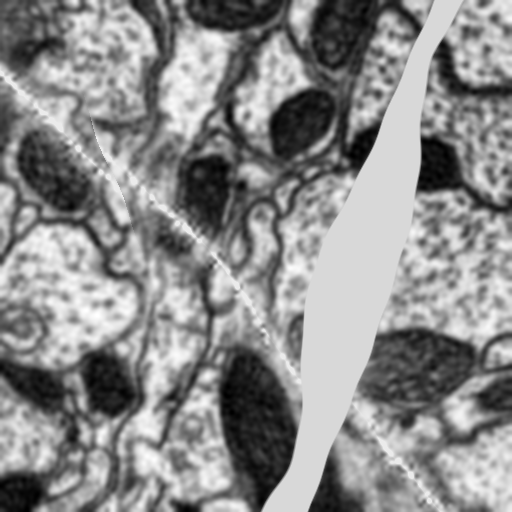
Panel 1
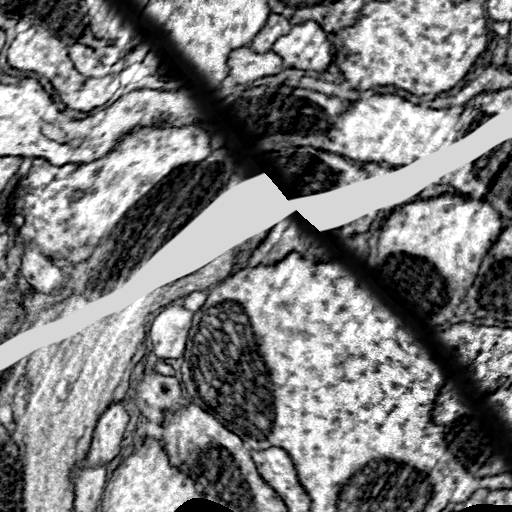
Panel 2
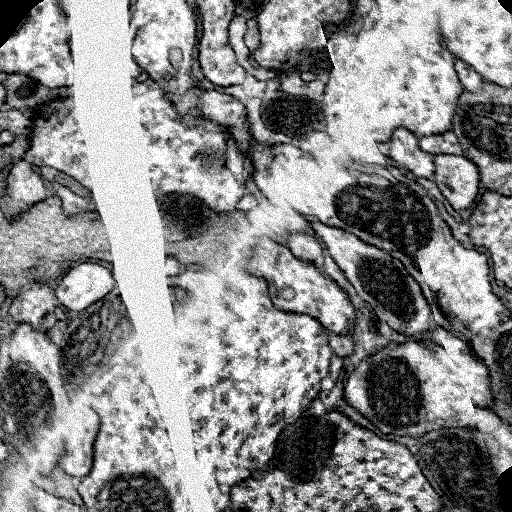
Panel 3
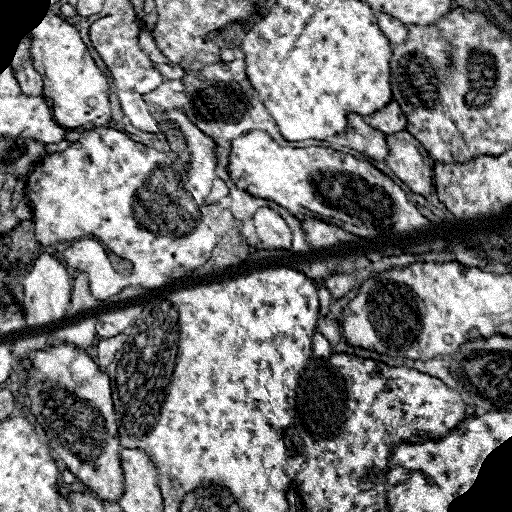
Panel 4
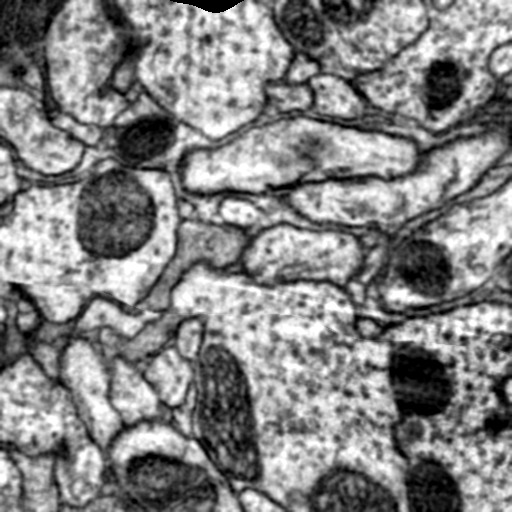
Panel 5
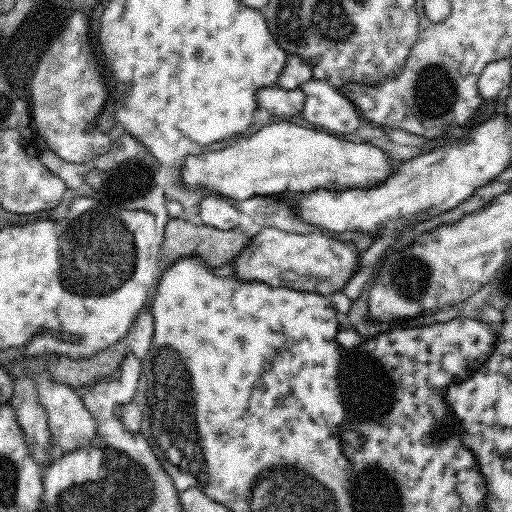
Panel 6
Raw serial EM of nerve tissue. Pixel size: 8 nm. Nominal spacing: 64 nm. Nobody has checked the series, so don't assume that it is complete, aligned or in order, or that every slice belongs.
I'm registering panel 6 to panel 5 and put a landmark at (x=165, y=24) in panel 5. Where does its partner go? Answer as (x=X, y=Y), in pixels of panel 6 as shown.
(x=151, y=66)

